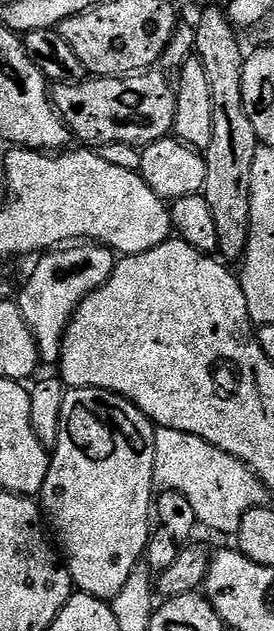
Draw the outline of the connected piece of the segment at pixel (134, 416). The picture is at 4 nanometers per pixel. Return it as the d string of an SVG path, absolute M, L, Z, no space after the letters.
M94 388L69 389L65 393L60 431L50 454L48 475L42 491L42 510L50 523L51 533L58 539L73 587L81 594L105 600L116 598L126 586L126 580L130 580L132 573L141 565L144 550L148 547L148 517L151 519L154 514L152 477L156 431L154 423L121 394Z

